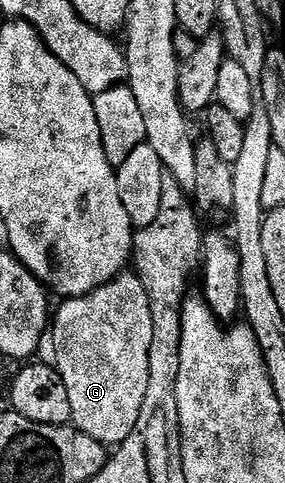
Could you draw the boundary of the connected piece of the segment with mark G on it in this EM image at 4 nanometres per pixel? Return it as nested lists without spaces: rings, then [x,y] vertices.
[[[126,270],[116,276],[111,282],[99,286],[95,291],[88,292],[86,296],[75,296],[64,301],[61,309],[56,309],[51,320],[51,335],[55,338],[55,350],[57,351],[56,370],[63,378],[63,386],[67,386],[67,395],[71,401],[72,427],[77,428],[83,434],[98,440],[106,446],[120,446],[135,430],[135,422],[139,422],[139,410],[143,410],[143,398],[147,398],[147,378],[149,377],[149,351],[151,350],[151,306],[149,295],[144,289],[143,282],[133,270]]]

